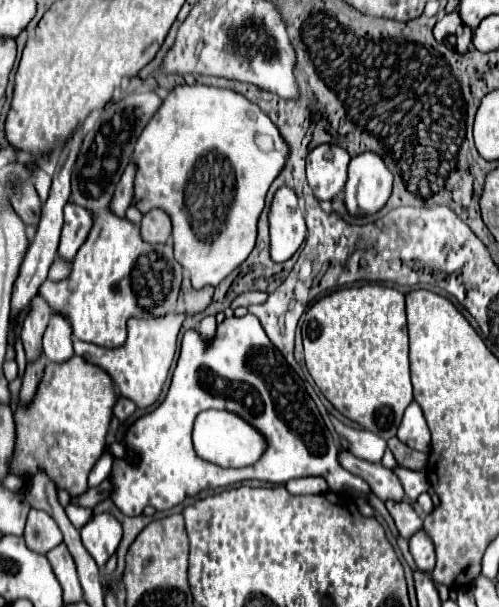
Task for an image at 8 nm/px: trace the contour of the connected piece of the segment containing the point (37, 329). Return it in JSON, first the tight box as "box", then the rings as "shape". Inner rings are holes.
{"box":[20,296,52,362],"shape":[[[36,296],[30,306],[32,306],[32,310],[24,318],[20,336],[22,336],[24,350],[26,350],[26,360],[36,362],[42,356],[42,336],[46,332],[46,324],[48,324],[52,312],[40,296]]]}

